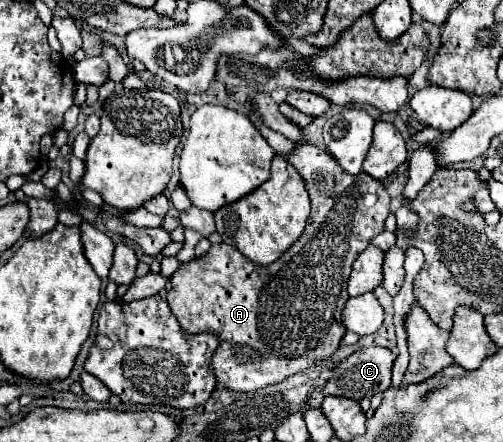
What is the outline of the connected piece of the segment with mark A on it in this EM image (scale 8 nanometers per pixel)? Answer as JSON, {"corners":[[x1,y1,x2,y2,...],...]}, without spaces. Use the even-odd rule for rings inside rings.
{"corners":[[295,145,285,159,297,167,297,173,303,177,311,197,311,215,297,243,291,245,275,263,265,267,251,263,235,247,219,243,213,245,207,255,181,263,181,267,171,275,167,301,173,315,185,331,207,331,217,335,219,347,213,355,213,371,217,383,233,391,249,393,265,385,281,383,289,375,305,371,315,361,327,359,337,351,345,335,341,311,349,299,347,279,351,265,369,241,385,229,385,219,389,215,389,193,383,183,371,179,363,171,359,175,347,175,347,171,343,171,327,151,315,145]]}

